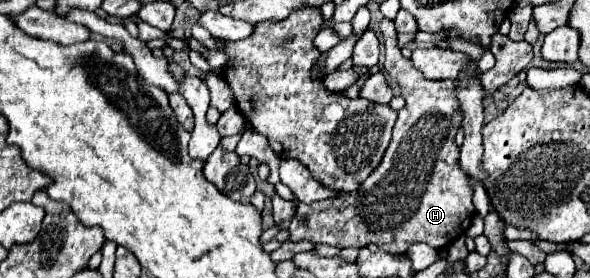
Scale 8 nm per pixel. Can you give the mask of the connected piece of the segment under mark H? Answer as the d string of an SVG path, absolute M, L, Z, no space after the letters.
M384 19L380 23L384 45L386 45L386 61L384 67L392 79L398 81L402 89L402 97L406 99L406 107L398 111L398 121L394 125L392 141L384 153L382 163L374 169L372 177L360 185L356 193L340 193L338 199L326 199L316 203L300 203L296 207L296 215L290 225L290 241L314 241L328 243L334 247L366 247L368 243L376 243L380 249L408 249L414 243L426 243L430 247L446 247L456 237L464 235L474 219L472 195L474 189L468 183L466 173L458 163L458 145L454 143L456 131L462 123L462 109L454 95L456 81L430 81L426 79L410 59L404 59L396 45L396 27L392 19Z

